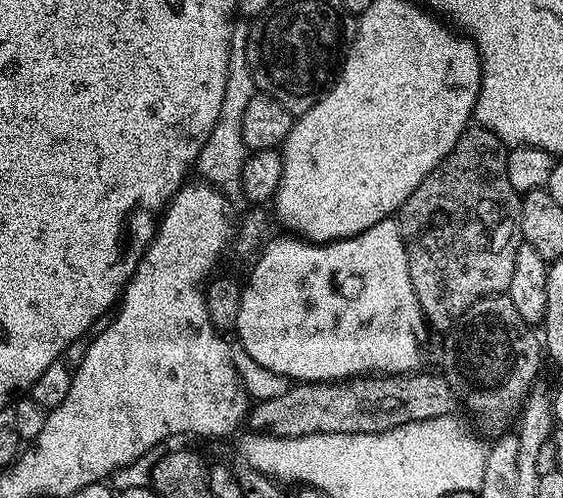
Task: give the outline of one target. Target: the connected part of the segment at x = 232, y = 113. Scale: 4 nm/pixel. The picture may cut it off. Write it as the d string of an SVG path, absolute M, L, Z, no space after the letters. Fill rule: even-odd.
M236 24L232 27L232 47L228 53L226 92L222 96L222 112L218 112L218 124L214 124L214 132L210 132L195 164L195 169L200 170L199 177L203 181L211 182L228 196L240 194L242 164L250 153L248 145L242 140L242 115L246 112L246 104L250 104L250 100L257 93L248 63L248 26Z

